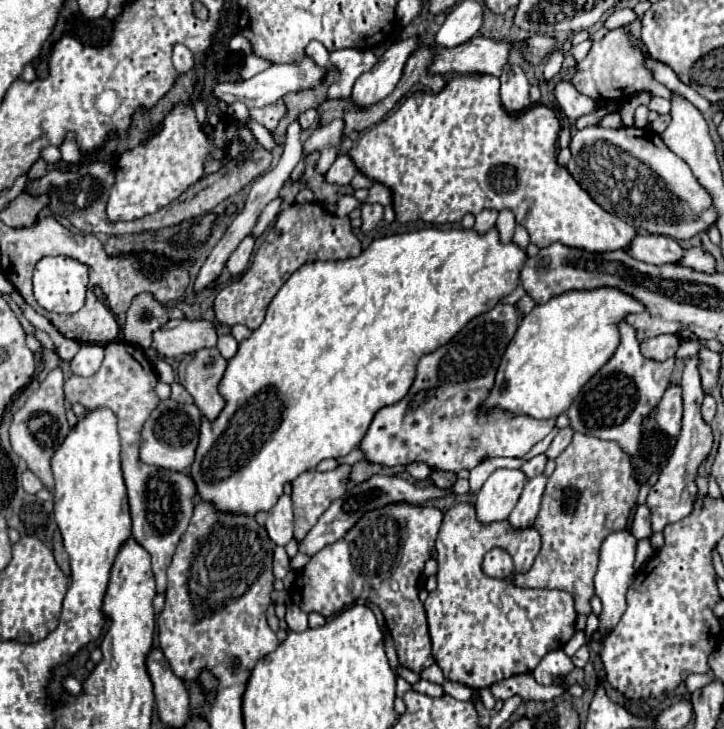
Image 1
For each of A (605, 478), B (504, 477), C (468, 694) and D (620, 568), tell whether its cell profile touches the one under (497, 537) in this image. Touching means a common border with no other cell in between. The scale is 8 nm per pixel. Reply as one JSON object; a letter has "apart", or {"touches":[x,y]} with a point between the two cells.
{"A":{"touches":[548,588]},"B":{"touches":[483,522]},"C":{"touches":[462,684]},"D":{"touches":[569,640]}}

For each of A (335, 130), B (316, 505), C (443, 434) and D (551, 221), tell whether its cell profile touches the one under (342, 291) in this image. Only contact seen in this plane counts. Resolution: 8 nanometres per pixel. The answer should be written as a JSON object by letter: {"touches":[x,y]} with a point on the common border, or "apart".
{"A":"apart","B":{"touches":[302,472]},"C":{"touches":[416,367]},"D":{"touches":[445,225]}}

